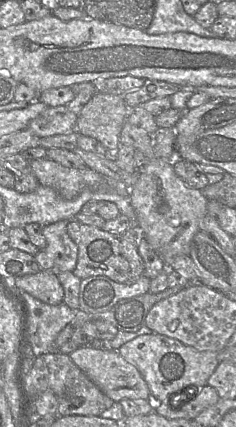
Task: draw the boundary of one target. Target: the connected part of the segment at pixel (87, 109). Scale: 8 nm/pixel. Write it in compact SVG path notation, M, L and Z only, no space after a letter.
M95 93L77 115L76 131L98 140L110 156L119 147L119 133L129 110L122 96Z

